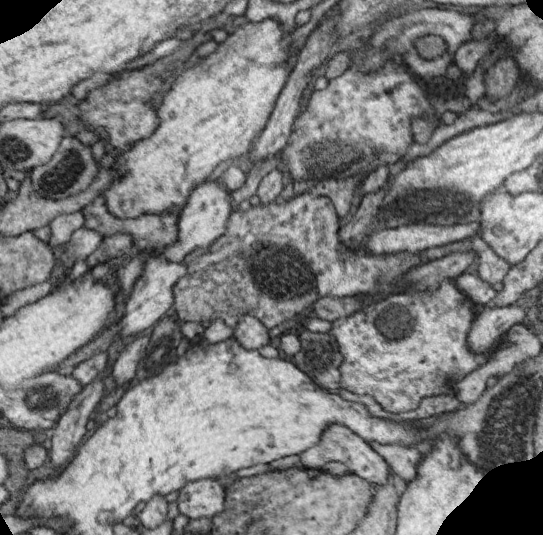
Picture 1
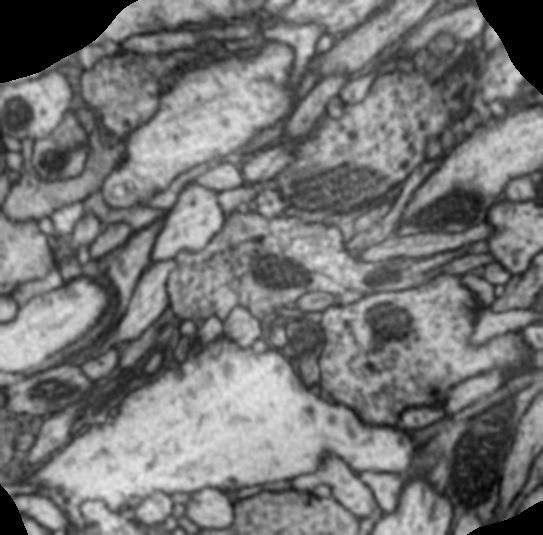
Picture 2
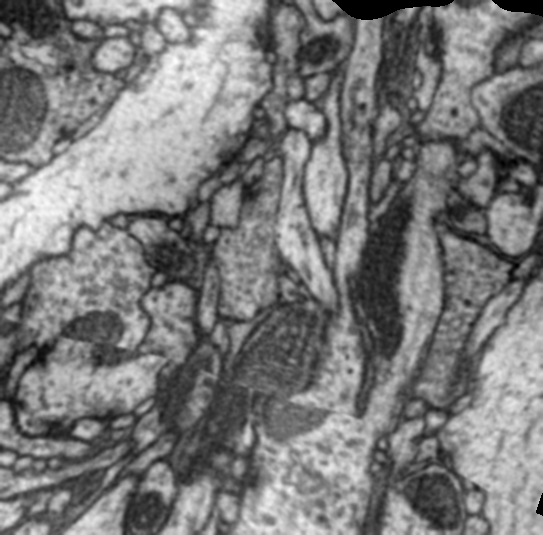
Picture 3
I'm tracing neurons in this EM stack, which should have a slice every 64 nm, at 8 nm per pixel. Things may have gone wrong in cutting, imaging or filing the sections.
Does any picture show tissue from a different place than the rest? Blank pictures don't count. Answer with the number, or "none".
none

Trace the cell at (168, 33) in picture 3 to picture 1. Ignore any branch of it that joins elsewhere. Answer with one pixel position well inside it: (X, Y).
(156, 511)

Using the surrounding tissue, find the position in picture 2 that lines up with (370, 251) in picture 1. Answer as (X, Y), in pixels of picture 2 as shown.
(368, 259)

